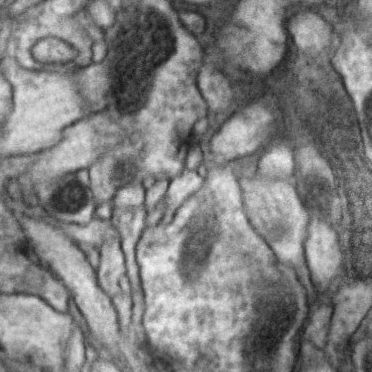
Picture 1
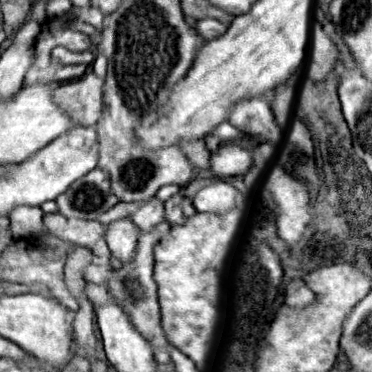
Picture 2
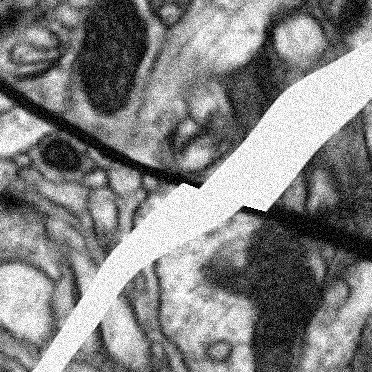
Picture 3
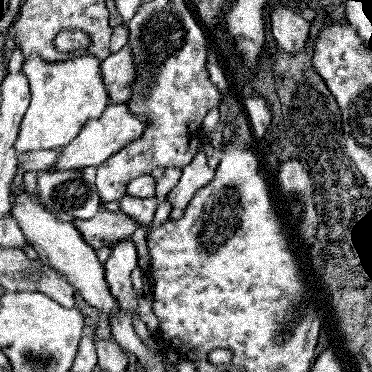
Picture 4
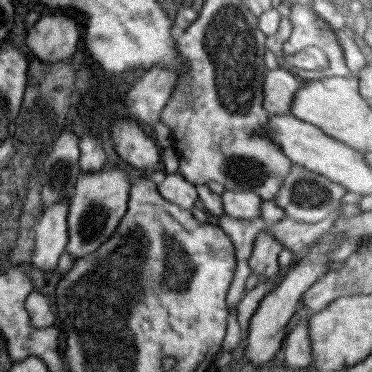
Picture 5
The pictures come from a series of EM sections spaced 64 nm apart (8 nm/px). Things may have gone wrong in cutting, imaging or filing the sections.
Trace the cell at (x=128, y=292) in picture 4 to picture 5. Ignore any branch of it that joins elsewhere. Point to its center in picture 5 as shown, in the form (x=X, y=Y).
(x=263, y=258)

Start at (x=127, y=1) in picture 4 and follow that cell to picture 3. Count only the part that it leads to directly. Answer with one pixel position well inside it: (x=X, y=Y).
(x=68, y=17)

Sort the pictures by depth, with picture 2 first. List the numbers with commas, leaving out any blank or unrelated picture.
2, 3, 5, 1, 4

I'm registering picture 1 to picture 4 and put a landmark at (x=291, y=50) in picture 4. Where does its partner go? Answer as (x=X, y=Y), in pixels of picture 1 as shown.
(x=306, y=46)

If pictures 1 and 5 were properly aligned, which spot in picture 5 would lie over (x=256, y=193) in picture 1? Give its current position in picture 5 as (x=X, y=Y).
(x=112, y=194)

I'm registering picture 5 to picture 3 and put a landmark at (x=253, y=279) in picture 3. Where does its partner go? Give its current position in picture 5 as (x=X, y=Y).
(x=144, y=282)

